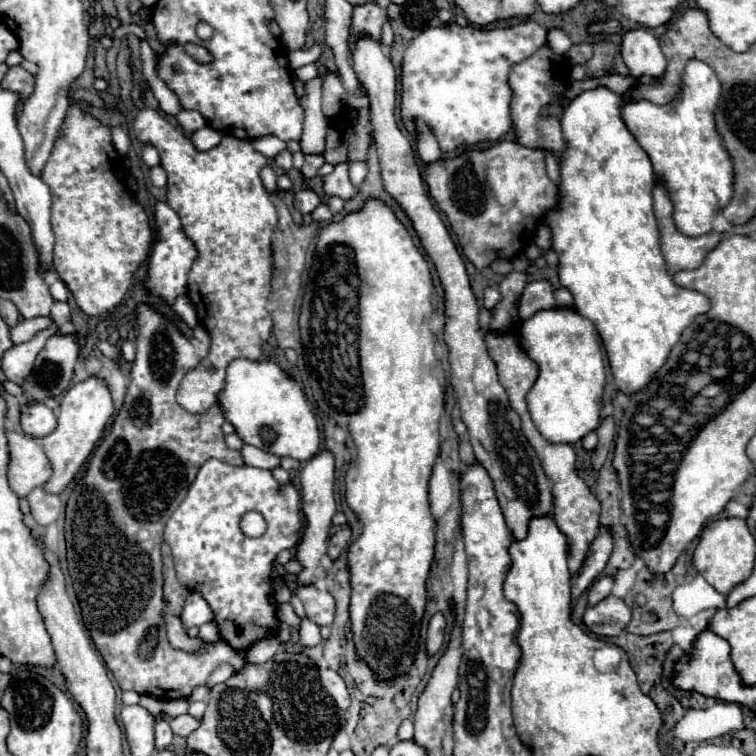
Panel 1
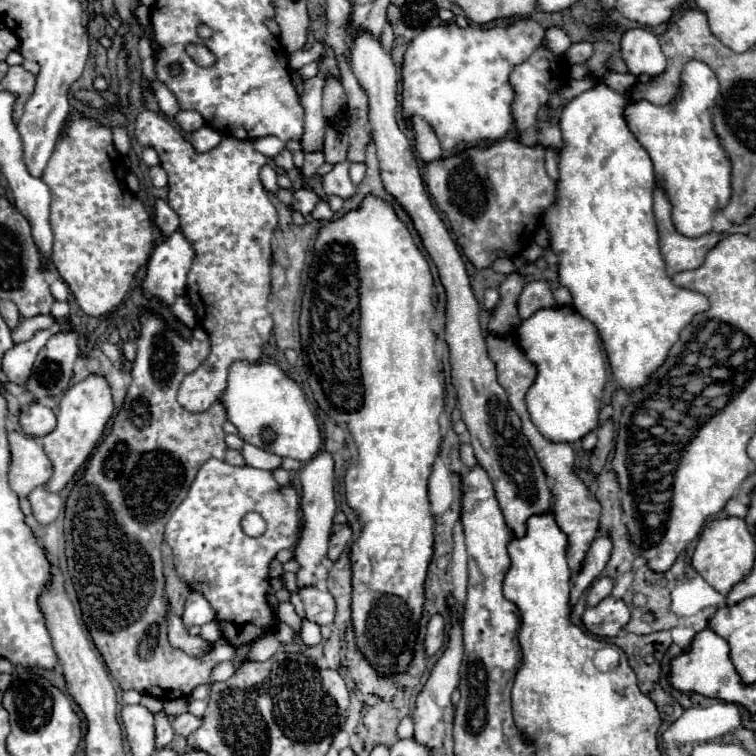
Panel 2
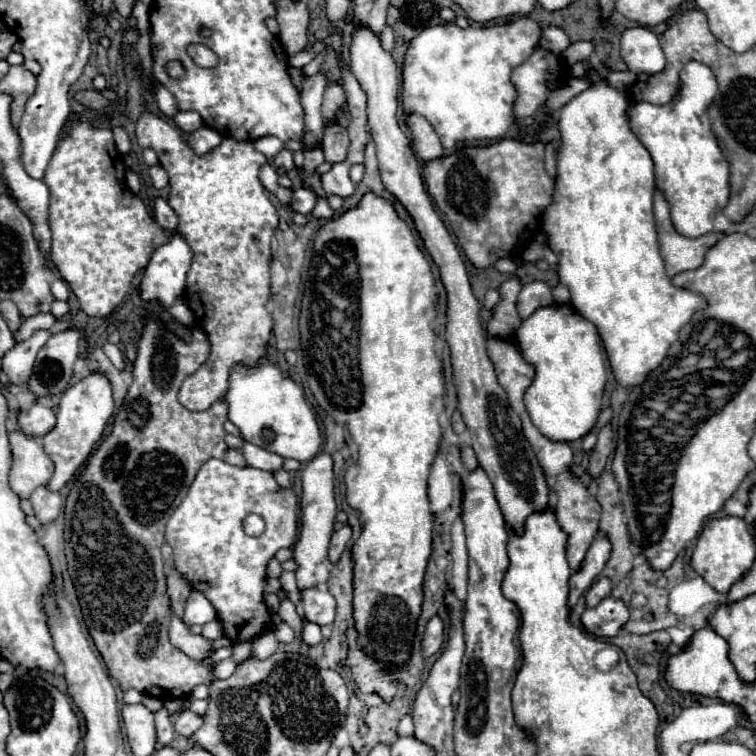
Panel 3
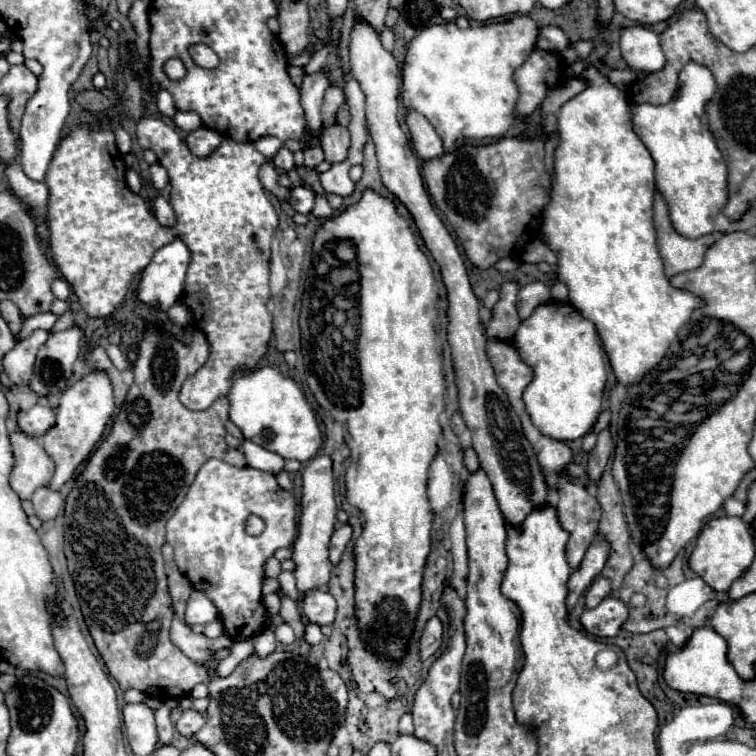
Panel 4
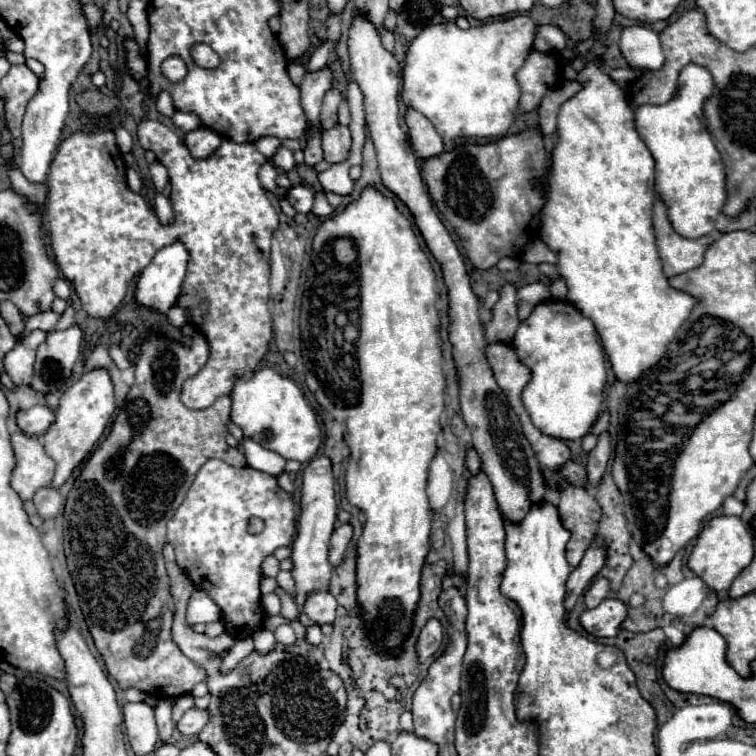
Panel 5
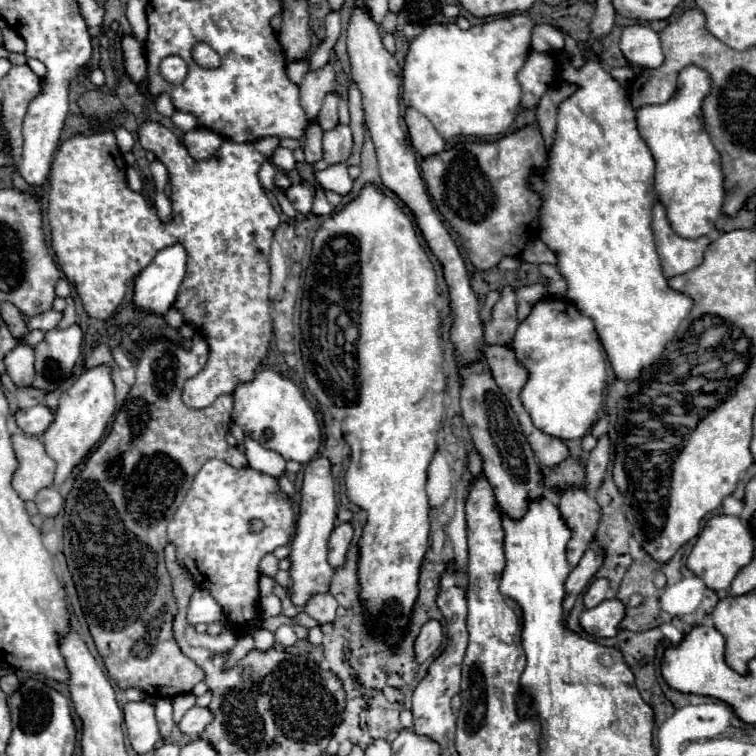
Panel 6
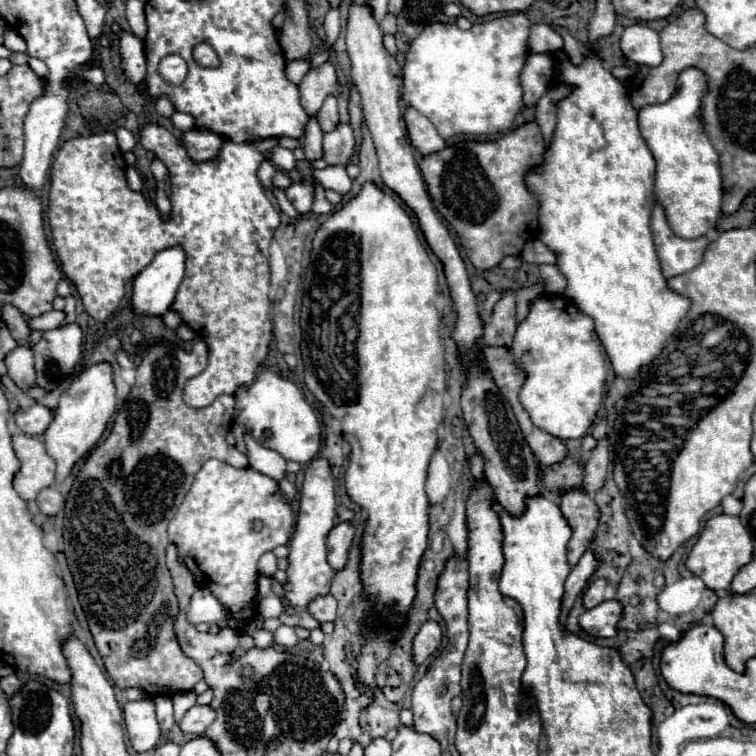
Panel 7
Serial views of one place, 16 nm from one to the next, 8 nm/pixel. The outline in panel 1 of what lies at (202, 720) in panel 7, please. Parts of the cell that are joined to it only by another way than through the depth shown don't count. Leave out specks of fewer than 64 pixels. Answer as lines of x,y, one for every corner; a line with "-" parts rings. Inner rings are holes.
182,714
182,716
174,718
174,720
170,722
170,726
172,726
174,734
178,734
178,736
188,736
188,734
192,734
192,732
200,726
200,720
194,718
194,716
190,716
190,714

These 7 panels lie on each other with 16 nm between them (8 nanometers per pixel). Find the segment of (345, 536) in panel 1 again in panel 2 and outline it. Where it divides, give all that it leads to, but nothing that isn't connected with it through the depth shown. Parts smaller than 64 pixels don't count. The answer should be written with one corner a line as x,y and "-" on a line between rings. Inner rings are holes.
342,526
340,530
336,530
336,532
332,534
332,538
330,538
330,548
328,548
328,558
330,558
332,562
336,562
336,560
340,558
340,554
344,552
350,536
352,536
350,526

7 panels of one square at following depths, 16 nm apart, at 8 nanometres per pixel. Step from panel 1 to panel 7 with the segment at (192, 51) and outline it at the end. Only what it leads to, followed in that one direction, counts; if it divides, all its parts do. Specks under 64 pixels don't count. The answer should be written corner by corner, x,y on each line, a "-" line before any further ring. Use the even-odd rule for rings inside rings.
200,43
194,47
193,57
198,64
204,67
216,67
220,64
217,54
206,43

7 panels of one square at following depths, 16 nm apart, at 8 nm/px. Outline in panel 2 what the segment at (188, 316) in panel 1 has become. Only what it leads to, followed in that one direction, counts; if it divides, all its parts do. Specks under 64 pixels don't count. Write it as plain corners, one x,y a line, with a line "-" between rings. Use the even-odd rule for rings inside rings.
178,296
176,302
174,302
174,306
170,308
170,312
172,312
172,316
174,316
178,322
186,324
188,328
194,328
194,326
198,324
198,322
196,322
196,314
194,314
192,306
188,304
186,296

